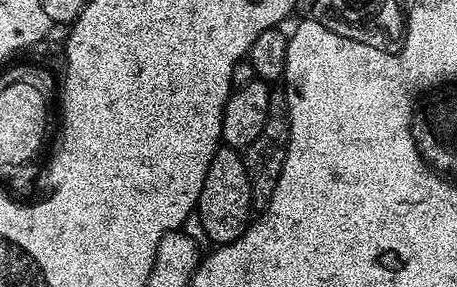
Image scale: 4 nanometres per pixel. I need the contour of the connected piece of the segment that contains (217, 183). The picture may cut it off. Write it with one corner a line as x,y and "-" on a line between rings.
221,146
207,169
196,209
196,215
201,220
209,241
215,245
228,245
244,234
251,219
252,201
252,183
246,172
243,155
232,147

